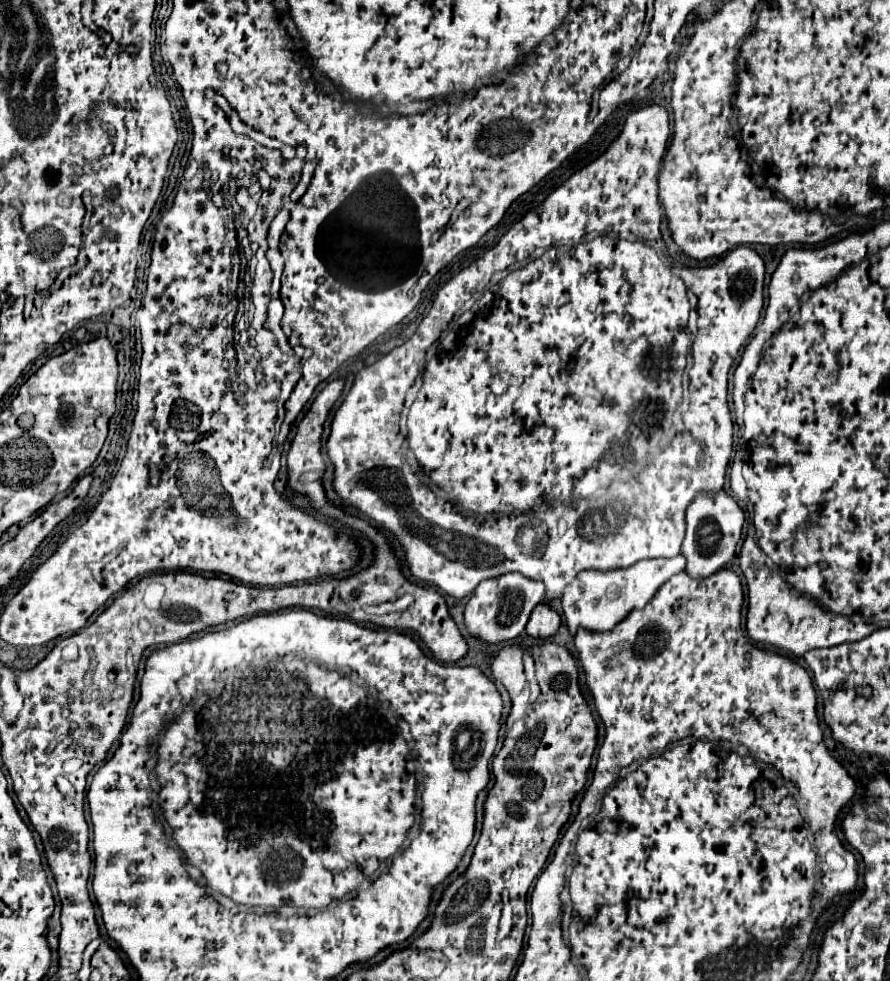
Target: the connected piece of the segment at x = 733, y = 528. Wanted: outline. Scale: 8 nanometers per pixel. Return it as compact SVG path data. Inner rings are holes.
M722 490L714 496L698 494L686 510L686 538L682 542L682 554L686 556L686 572L690 578L708 578L722 570L734 556L736 544L742 534L744 512L742 508Z

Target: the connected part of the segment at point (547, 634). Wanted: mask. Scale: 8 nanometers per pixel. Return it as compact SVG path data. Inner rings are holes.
M538 604L530 614L530 620L528 620L528 626L526 626L526 634L532 640L550 640L550 638L556 636L558 628L560 628L558 612L554 612L546 604Z

